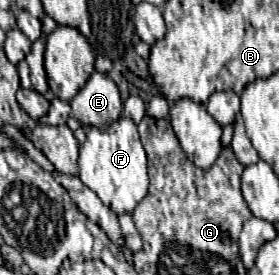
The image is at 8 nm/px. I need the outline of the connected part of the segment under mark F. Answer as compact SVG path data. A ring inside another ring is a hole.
M128 117L118 119L106 131L98 131L96 127L88 129L86 141L80 145L78 159L80 181L92 189L100 201L110 207L112 213L132 213L134 207L146 197L148 191L148 173L146 173L146 153L142 149L136 123Z

